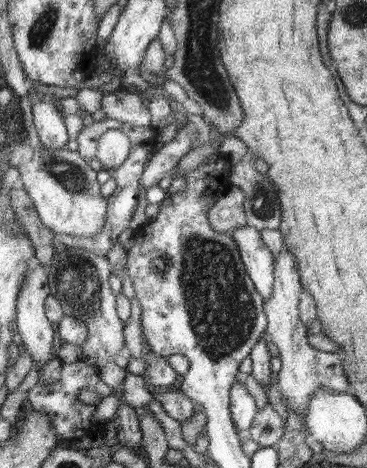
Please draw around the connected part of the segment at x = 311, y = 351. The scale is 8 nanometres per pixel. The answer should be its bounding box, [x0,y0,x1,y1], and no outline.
[265,246,349,418]

